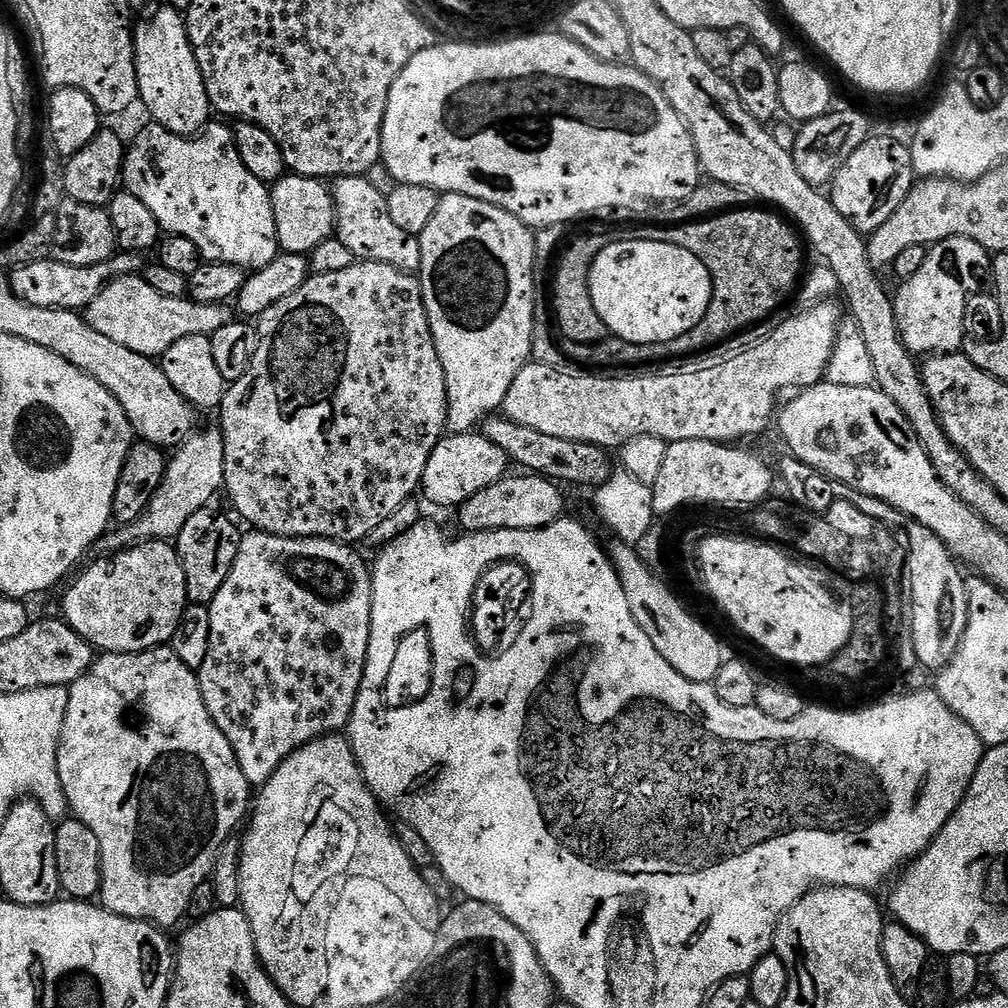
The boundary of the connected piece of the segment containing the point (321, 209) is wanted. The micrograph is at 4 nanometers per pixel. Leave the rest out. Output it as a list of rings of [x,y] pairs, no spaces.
[[[286,174],[271,187],[272,205],[274,206],[274,222],[276,223],[276,237],[280,243],[280,252],[290,256],[308,256],[315,248],[320,248],[328,239],[333,239],[337,231],[336,202],[327,183],[311,180],[308,176]]]

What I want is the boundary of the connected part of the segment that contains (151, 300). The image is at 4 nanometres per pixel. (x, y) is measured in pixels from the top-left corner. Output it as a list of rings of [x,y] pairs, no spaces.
[[[121,278],[113,280],[99,296],[89,305],[86,319],[88,325],[98,334],[118,342],[118,346],[126,346],[126,350],[134,350],[134,354],[142,354],[153,358],[163,357],[174,342],[187,336],[207,336],[209,338],[221,332],[233,323],[234,312],[227,303],[197,304],[191,298],[179,300],[176,296],[167,296],[159,292],[152,284],[140,280],[144,278]]]

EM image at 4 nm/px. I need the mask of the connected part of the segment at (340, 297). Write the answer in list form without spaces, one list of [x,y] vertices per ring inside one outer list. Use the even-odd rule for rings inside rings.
[[[352,262],[349,268],[344,268],[341,272],[315,276],[295,294],[275,308],[266,309],[258,317],[258,331],[264,337],[266,355],[263,357],[262,367],[255,373],[256,385],[245,404],[229,403],[223,409],[224,488],[232,499],[237,514],[246,523],[252,524],[248,526],[253,529],[285,540],[334,540],[356,546],[359,540],[378,531],[415,492],[417,495],[421,491],[427,463],[445,435],[448,423],[446,374],[442,370],[442,362],[438,358],[430,330],[422,285],[415,275],[399,272],[388,264]]]

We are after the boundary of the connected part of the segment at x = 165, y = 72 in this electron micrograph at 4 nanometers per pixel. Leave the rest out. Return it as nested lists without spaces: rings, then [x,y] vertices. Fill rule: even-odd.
[[[171,6],[157,7],[149,20],[135,25],[136,77],[139,103],[148,107],[151,119],[176,136],[195,137],[209,123],[210,105],[202,70],[188,37],[185,17]]]

